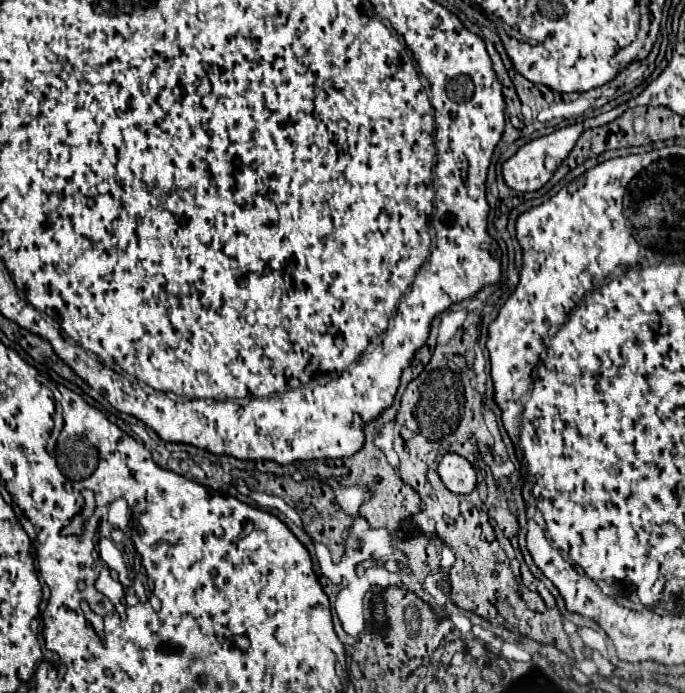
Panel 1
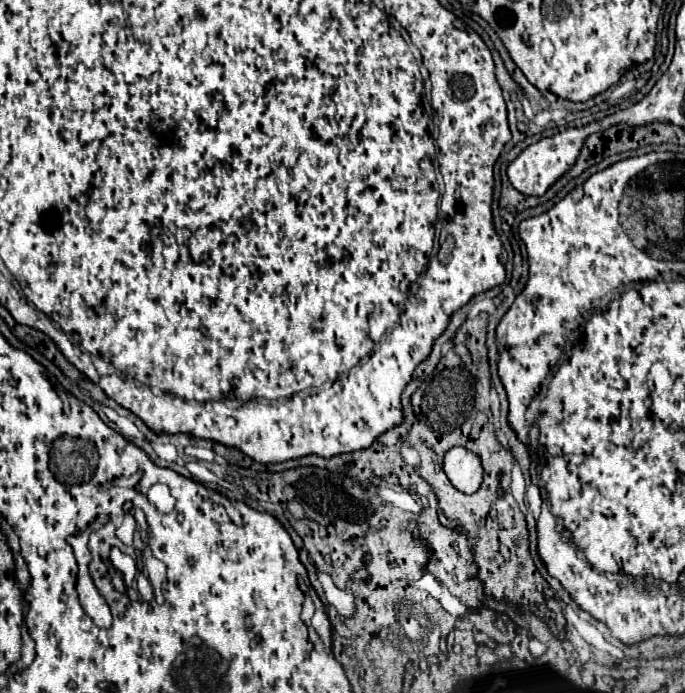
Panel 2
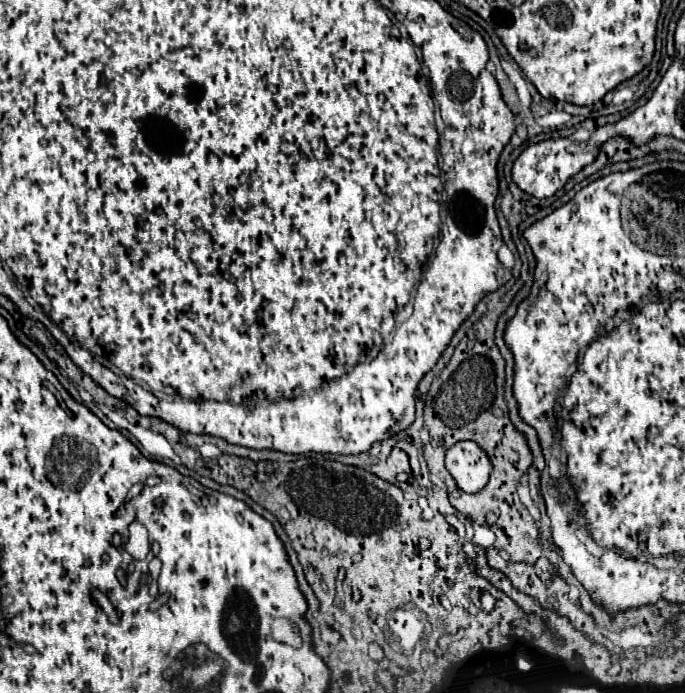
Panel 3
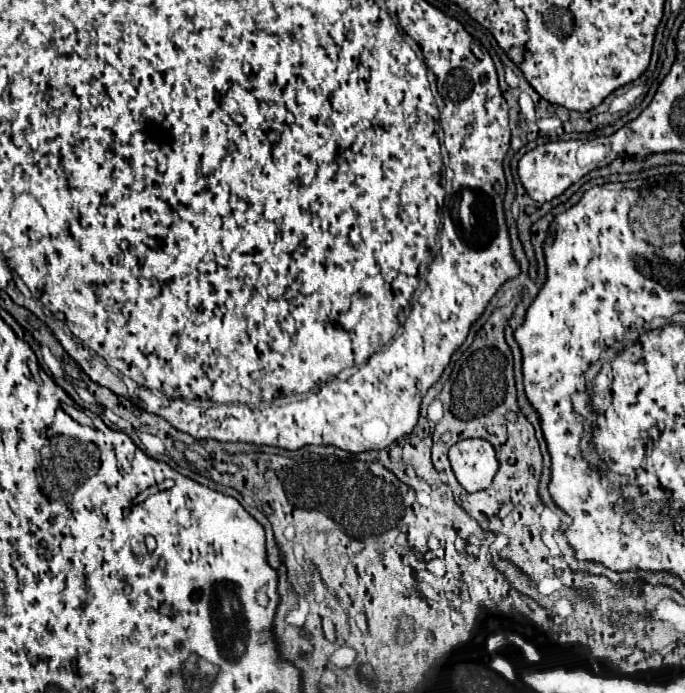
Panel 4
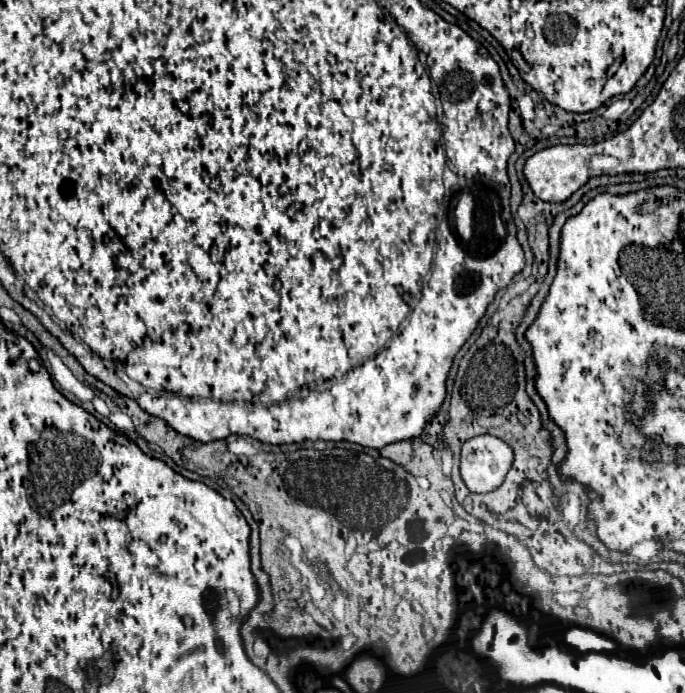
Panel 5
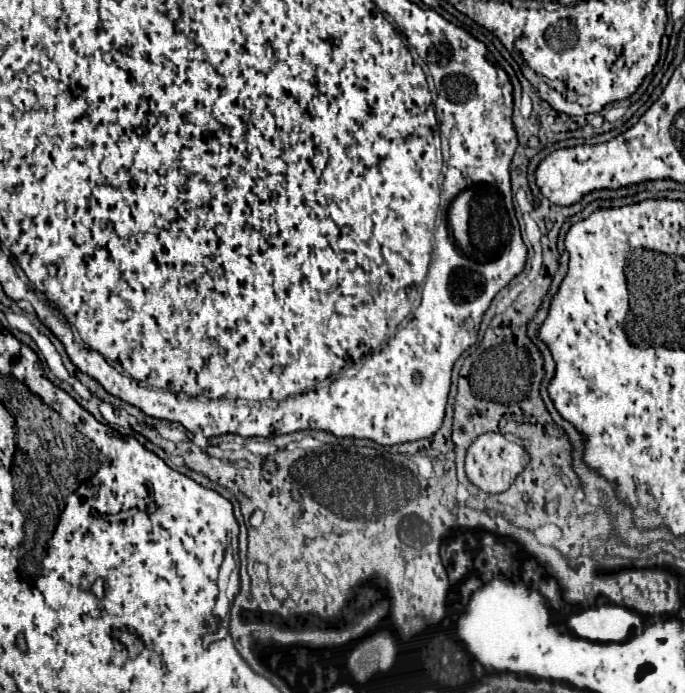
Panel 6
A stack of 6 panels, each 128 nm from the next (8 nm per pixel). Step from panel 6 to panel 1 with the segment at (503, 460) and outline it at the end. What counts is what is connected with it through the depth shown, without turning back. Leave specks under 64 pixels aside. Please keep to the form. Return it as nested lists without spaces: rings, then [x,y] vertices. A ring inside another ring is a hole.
[[[446,454],[440,460],[438,474],[444,480],[446,488],[454,494],[470,494],[476,488],[476,470],[474,466],[460,454]]]

